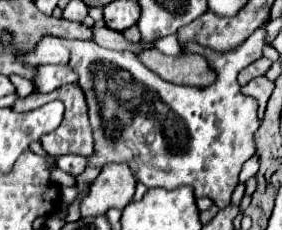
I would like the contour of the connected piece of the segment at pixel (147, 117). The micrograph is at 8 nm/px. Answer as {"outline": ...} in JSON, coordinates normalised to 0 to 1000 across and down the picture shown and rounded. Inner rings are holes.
{"outline":[[[933,109],[933,126],[911,126],[869,187],[855,187],[848,204],[833,204],[833,213],[819,213],[819,222],[798,222],[798,230],[748,222],[748,213],[713,204],[713,196],[699,196],[691,183],[645,191],[628,148],[596,152],[543,183],[546,209],[589,239],[624,243],[652,222],[677,235],[720,239],[720,248],[734,257],[741,300],[770,317],[762,361],[741,370],[741,378],[720,378],[720,387],[706,387],[706,378],[628,378],[628,370],[606,370],[606,361],[578,352],[564,326],[550,326],[543,309],[528,309],[528,300],[493,265],[493,248],[486,248],[479,230],[465,230],[465,222],[394,222],[394,213],[372,213],[372,204],[287,204],[287,213],[280,213],[280,204],[209,196],[209,178],[181,178],[174,161],[152,161],[117,230],[82,239],[82,265],[110,265],[117,283],[223,274],[223,283],[245,283],[245,291],[280,326],[280,378],[301,396],[309,457],[316,457],[316,517],[323,517],[323,552],[330,552],[330,587],[337,587],[337,665],[330,665],[330,683],[316,691],[316,717],[379,717],[379,709],[436,709],[436,700],[443,700],[443,709],[465,717],[465,735],[479,743],[486,778],[493,778],[507,804],[521,804],[521,813],[628,822],[628,813],[642,813],[642,804],[670,804],[670,813],[691,822],[691,857],[741,857],[777,909],[791,909],[791,900],[805,900],[805,891],[819,883],[819,848],[826,848],[826,830],[833,830],[833,813],[840,813],[840,796],[848,796],[840,761],[848,761],[848,743],[855,743],[855,717],[904,665],[904,596],[897,596],[897,587],[904,587],[904,570],[918,561],[918,526],[911,526],[911,439],[904,439],[897,422],[869,422],[869,413],[855,404],[855,378],[848,378],[848,361],[840,361],[840,326],[848,326],[855,300],[869,300],[876,283],[890,283],[897,265],[911,265],[911,257],[926,248],[926,213],[933,213],[933,196],[940,196],[940,187],[933,187],[933,161],[940,161],[940,109]]]}

